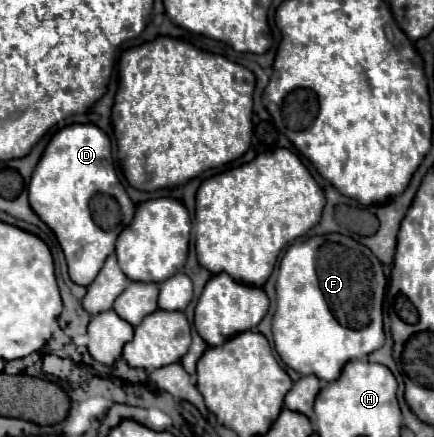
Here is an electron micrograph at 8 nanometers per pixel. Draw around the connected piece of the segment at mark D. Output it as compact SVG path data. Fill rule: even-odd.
M91 123L67 125L51 137L33 171L29 203L55 231L69 265L69 277L77 285L89 285L95 279L105 259L113 253L117 235L135 211L135 203L115 175L109 137Z

